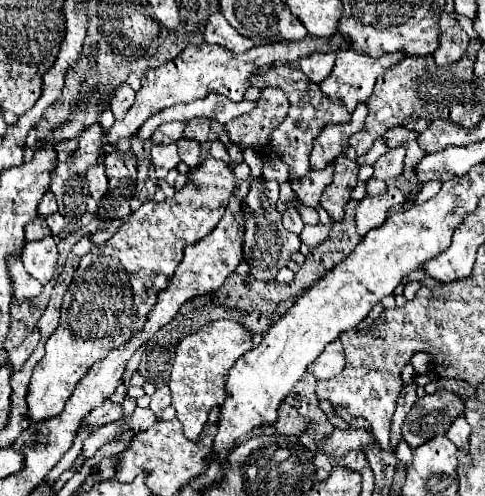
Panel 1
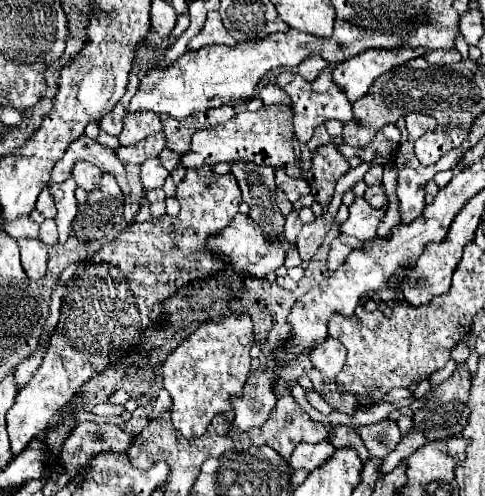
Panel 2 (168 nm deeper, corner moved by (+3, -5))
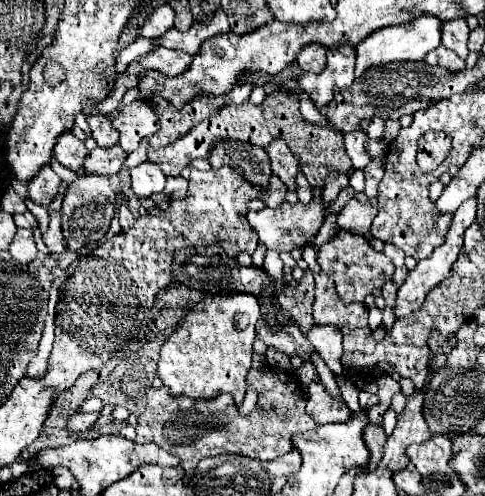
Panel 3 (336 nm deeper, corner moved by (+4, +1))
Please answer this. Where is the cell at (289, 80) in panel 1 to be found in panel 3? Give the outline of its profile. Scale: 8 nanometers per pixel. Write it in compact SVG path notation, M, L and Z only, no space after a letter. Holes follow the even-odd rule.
M335 46L335 50L327 50L327 64L321 74L301 72L297 76L297 82L311 96L315 106L323 108L333 100L335 88L347 90L353 84L353 68L355 48Z

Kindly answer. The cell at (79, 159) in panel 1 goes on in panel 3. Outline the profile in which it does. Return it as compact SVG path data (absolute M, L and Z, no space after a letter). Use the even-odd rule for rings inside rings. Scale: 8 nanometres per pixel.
M61 210L51 214L49 220L49 230L43 234L43 242L51 252L63 252L65 250L65 240L63 240L63 230L61 230Z

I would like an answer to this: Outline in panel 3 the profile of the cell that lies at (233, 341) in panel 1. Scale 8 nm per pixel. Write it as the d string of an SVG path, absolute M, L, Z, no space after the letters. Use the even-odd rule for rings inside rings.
M235 292L229 296L209 294L195 304L179 326L179 332L169 336L159 354L159 378L169 388L171 396L211 400L221 394L231 394L235 404L241 406L259 316L261 312L257 298L245 292Z

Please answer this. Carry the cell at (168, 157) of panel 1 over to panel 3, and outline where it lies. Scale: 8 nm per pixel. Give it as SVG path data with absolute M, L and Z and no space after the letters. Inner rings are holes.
M147 160L147 162L131 168L129 174L131 174L133 190L139 198L149 198L157 192L163 192L163 188L165 188L165 176L159 170L159 166L155 166L155 162Z

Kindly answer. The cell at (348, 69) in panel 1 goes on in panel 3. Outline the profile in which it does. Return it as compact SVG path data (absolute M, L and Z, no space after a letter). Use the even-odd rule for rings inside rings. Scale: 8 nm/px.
M419 16L417 20L403 24L403 26L387 26L383 30L373 32L371 36L367 36L363 42L359 42L355 46L355 80L359 80L363 76L363 72L369 66L377 66L377 64L387 64L387 62L397 61L422 61L427 52L435 50L441 44L441 20L431 18L431 16Z

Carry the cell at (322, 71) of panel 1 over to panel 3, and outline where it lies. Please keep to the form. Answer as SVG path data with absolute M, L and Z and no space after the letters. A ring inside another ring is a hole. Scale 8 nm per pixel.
M315 44L303 46L303 50L299 52L299 58L297 58L297 64L305 72L321 72L325 66L323 46L315 46Z

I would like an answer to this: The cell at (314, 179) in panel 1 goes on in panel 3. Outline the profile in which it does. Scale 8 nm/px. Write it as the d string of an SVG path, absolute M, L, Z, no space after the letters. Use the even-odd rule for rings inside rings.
M273 140L271 146L267 148L269 160L271 160L271 170L275 176L279 176L289 190L297 190L297 172L299 172L299 164L295 160L295 156L291 154L291 150L287 148L287 144L283 140Z

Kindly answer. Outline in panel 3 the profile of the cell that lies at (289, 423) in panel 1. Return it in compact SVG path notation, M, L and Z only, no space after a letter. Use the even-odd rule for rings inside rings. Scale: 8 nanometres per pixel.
M251 368L246 376L248 385L255 386L259 392L259 400L251 416L241 416L231 402L229 396L215 398L211 402L191 402L191 398L185 400L173 400L169 396L169 390L165 386L159 388L159 408L147 410L138 418L135 443L137 445L157 444L159 448L167 450L173 456L181 458L181 466L185 472L193 472L199 460L207 456L217 454L245 454L251 458L261 458L263 462L269 462L277 456L287 454L293 448L293 436L299 432L315 430L315 420L305 412L303 406L303 392L299 384L295 382L295 376L277 372L275 368L263 368L255 370ZM203 414L203 418L199 416ZM203 420L203 426L199 426Z

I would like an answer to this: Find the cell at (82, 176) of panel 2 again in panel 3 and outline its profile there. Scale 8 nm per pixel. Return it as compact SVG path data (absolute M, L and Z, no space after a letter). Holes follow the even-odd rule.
M63 134L63 138L59 138L59 142L55 144L55 158L69 170L83 174L83 162L87 160L87 150L83 146L81 140L77 140L73 134Z

